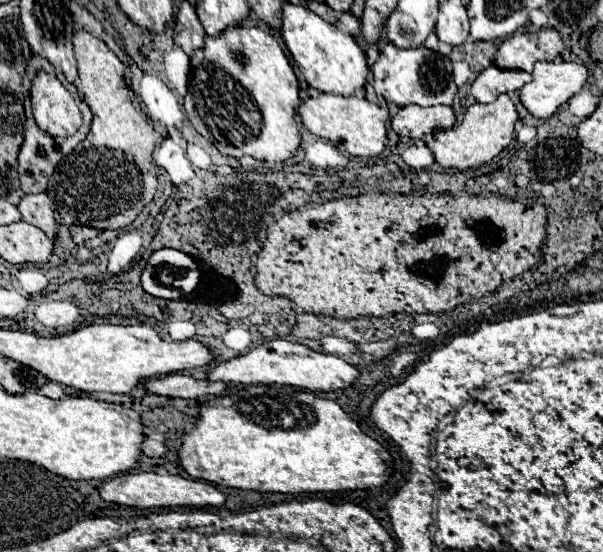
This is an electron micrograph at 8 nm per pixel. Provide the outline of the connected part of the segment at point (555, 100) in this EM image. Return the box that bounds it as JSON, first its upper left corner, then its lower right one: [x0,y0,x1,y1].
[519,62,587,118]

